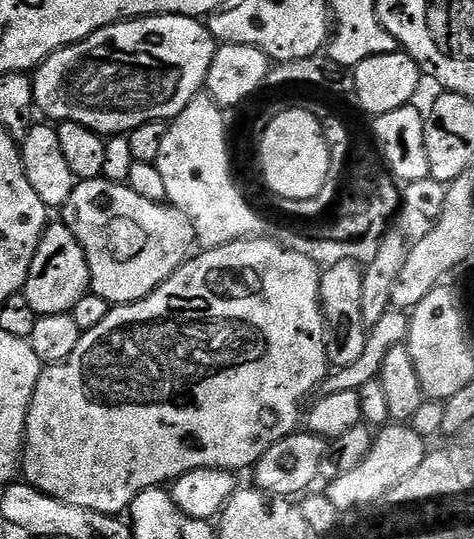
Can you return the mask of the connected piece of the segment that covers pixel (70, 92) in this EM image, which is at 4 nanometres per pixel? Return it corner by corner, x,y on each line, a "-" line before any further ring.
143,16
135,20
122,20
120,24
112,24
95,34
91,34
85,40
72,44
66,48
52,52
39,67
32,73
33,102
38,113
41,112
46,121
75,122
79,126
87,126
87,130
98,132
103,137
128,134
133,128
143,126
147,122
172,122
177,119
184,108
205,88
205,79
209,77
215,41
208,27
196,16

